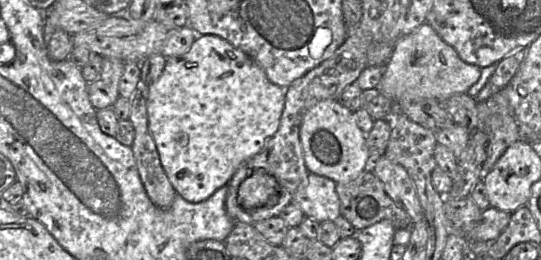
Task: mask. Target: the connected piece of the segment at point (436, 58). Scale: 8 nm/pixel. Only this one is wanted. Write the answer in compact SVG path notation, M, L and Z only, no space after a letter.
M423 23L413 32L398 39L391 56L384 65L384 71L377 88L392 100L391 114L399 114L402 113L397 104L400 98L405 100L432 98L442 102L454 94L468 93L470 87L480 78L481 70L482 68L477 65L464 62L457 51L446 43L429 23Z

